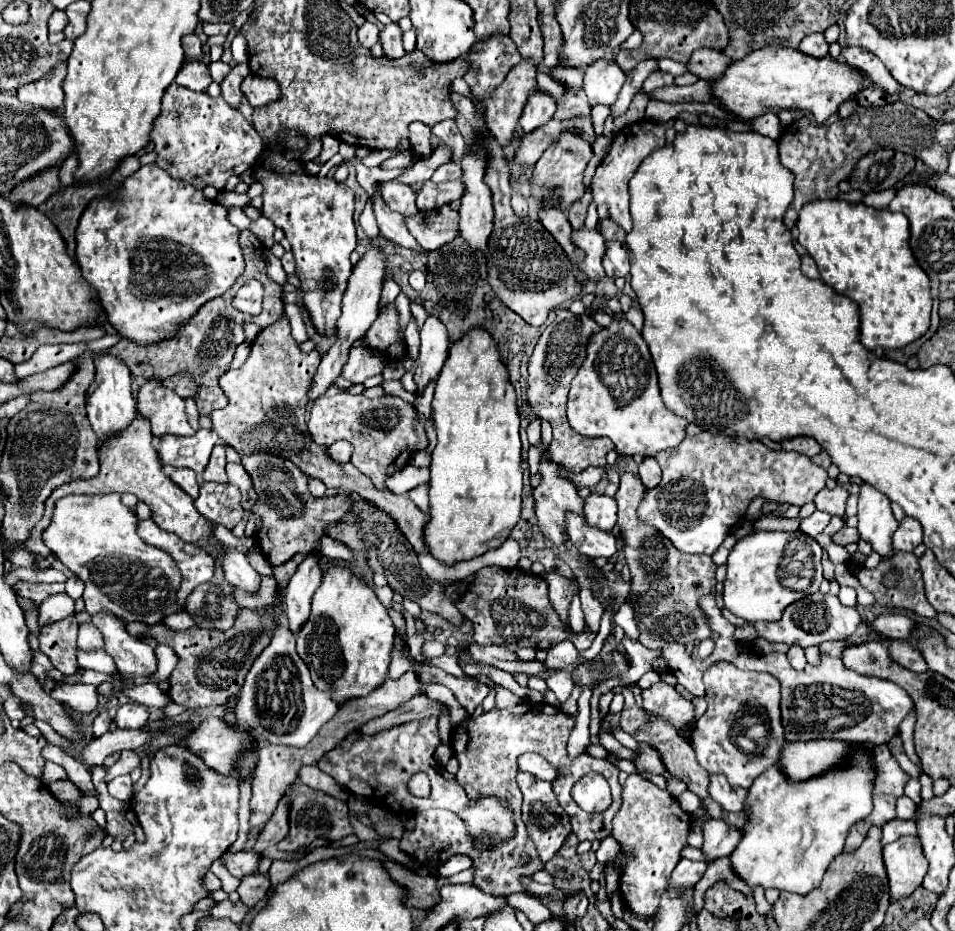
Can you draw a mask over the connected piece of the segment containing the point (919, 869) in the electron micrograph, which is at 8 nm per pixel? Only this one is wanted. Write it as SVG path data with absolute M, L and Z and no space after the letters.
M903 836L883 848L883 862L889 878L891 900L911 896L927 874L927 860L919 838Z

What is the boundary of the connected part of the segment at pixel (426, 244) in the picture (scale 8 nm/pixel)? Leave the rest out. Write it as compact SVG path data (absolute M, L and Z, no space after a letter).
M451 206L419 212L417 216L405 220L407 228L425 250L441 250L459 234L459 214Z

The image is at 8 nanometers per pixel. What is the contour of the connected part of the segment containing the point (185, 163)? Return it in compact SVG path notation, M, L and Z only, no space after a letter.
M171 84L163 94L163 110L151 132L151 142L155 144L157 164L173 178L185 180L199 190L203 186L223 190L227 178L249 170L265 148L255 128L221 96L211 98L205 92L191 92L177 84Z

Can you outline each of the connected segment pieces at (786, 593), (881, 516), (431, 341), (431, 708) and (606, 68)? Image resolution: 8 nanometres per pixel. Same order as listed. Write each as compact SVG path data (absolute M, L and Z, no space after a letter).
M755 532L751 536L741 538L727 558L727 580L723 590L725 608L729 608L735 616L747 622L777 622L783 610L791 604L801 600L807 594L815 594L819 584L823 582L823 568L821 568L821 546L815 538L809 538L803 532Z
M863 484L857 518L859 538L869 542L873 552L877 552L881 558L891 558L895 554L891 536L897 530L899 522L891 512L889 498L885 494L879 494L879 490L875 490L871 484Z
M429 316L425 326L421 328L421 348L419 348L419 358L417 358L417 366L415 366L415 384L417 384L417 394L421 394L429 382L435 382L437 380L437 386L435 386L435 398L433 398L433 422L435 422L435 428L437 428L437 436L439 436L439 442L437 442L437 448L433 450L433 456L431 456L431 478L429 478L429 516L431 520L427 522L425 530L423 530L423 538L425 538L425 546L429 550L429 554L439 560L441 564L445 566L451 566L451 564L457 564L461 560L471 560L475 556L481 556L489 550L495 550L499 548L511 534L511 530L515 528L515 524L519 522L519 516L521 516L521 492L523 492L523 468L521 468L521 440L519 440L519 410L517 410L517 400L515 400L515 390L509 382L509 376L507 376L507 368L505 364L501 362L501 354L493 342L493 338L485 332L485 330L471 330L467 336L463 336L459 342L455 342L449 350L449 336L447 336L447 330L443 328L443 322L439 322L439 318L435 316Z
M423 692L417 694L417 698L411 698L409 702L405 702L403 706L367 722L365 726L359 728L361 734L365 736L373 736L377 732L383 732L383 730L389 730L391 726L401 726L405 722L413 722L413 720L421 720L421 718L427 718L427 716L439 716L439 712L443 710L445 706L435 702L435 700L429 700Z
M597 60L585 70L583 90L587 94L589 106L605 104L611 106L625 82L625 72L617 64Z

